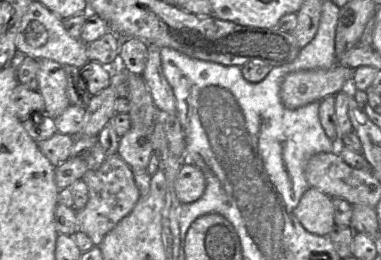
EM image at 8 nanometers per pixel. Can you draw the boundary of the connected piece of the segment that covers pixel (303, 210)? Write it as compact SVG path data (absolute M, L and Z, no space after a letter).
M313 187L302 195L295 215L306 231L318 236L327 236L335 224L332 198Z

